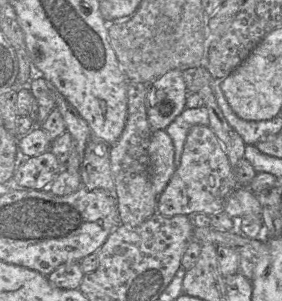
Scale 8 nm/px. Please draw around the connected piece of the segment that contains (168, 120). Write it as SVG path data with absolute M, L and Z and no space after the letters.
M180 69L169 71L148 85L146 107L152 131L167 129L186 109L187 95L183 71Z

